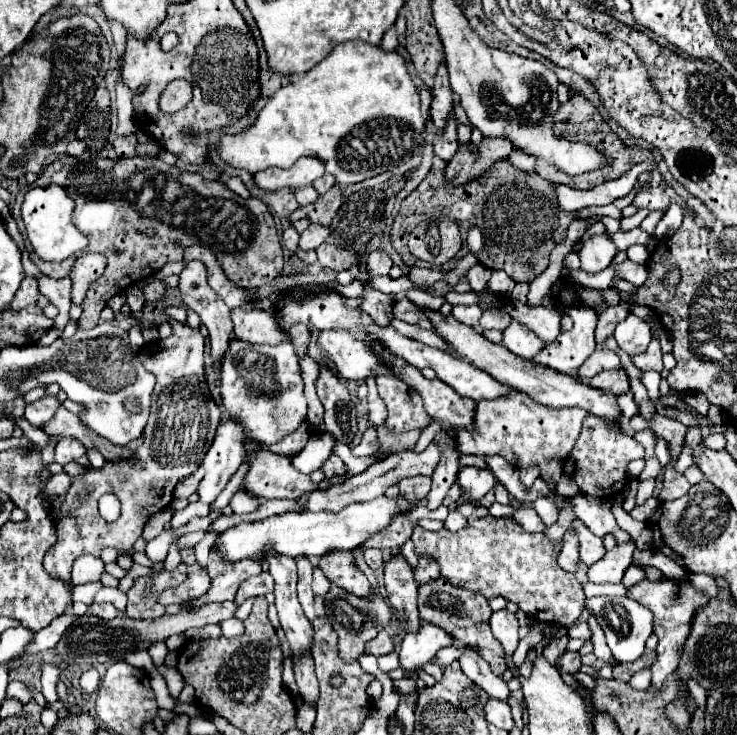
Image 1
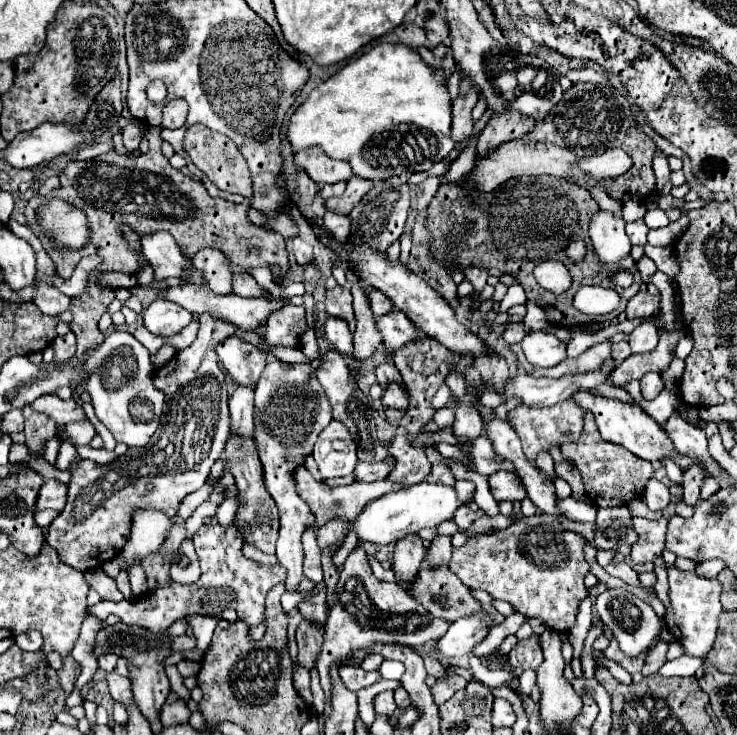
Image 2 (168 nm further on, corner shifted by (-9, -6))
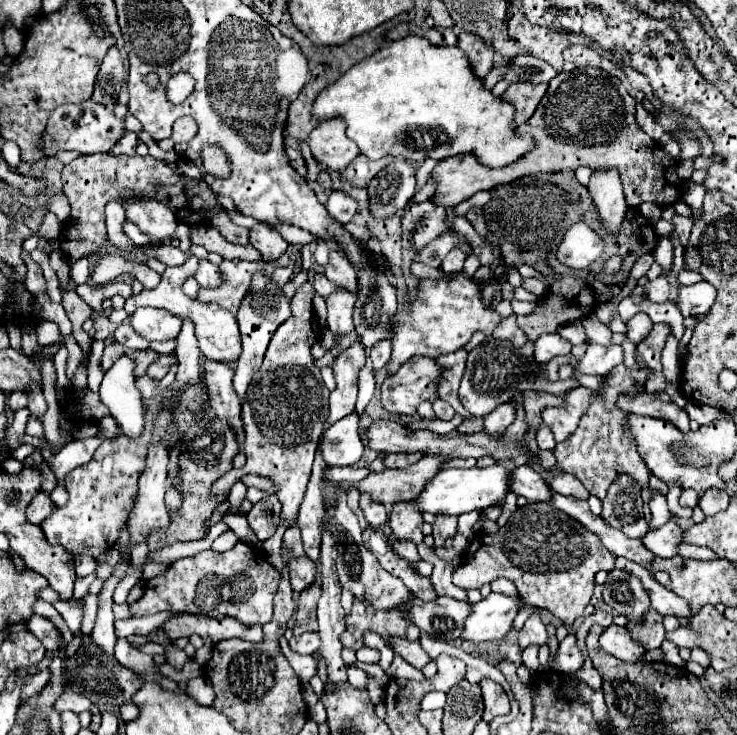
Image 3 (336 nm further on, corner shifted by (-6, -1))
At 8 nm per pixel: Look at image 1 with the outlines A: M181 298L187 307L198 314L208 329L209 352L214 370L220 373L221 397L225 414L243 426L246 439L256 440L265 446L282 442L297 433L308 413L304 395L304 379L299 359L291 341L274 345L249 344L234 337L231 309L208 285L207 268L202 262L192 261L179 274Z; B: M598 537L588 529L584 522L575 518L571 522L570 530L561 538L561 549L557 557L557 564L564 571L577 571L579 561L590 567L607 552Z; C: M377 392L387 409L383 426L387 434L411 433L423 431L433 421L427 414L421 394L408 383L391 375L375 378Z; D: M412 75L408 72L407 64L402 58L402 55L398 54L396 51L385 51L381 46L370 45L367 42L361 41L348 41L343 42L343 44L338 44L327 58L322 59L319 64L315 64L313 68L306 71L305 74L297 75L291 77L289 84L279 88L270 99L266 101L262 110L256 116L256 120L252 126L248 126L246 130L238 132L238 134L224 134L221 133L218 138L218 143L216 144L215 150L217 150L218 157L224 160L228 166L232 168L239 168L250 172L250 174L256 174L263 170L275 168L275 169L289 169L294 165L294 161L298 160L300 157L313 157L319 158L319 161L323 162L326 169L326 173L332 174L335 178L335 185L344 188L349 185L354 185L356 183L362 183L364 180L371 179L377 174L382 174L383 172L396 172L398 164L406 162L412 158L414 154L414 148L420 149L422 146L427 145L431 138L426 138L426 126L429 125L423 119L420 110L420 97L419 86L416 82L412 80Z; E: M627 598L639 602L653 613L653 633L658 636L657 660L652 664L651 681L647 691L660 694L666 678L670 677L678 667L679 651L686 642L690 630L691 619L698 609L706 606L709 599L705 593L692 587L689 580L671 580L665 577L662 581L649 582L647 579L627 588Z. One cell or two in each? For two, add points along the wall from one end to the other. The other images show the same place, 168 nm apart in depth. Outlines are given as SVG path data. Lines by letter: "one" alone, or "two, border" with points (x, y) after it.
A: two, border (235, 337), (221, 359), (219, 371)
B: two, border (570, 529), (577, 537), (579, 560)
C: one
D: one
E: one

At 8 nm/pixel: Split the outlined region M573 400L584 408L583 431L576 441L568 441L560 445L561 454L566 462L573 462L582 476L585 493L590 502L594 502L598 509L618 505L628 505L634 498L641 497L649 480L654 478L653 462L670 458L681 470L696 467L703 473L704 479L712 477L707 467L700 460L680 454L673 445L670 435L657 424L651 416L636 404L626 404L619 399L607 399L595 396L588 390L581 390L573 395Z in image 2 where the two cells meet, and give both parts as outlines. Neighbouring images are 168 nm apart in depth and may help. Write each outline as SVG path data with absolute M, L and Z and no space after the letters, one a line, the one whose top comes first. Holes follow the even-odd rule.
M581 390L574 394L573 400L581 408L584 408L584 411L590 411L594 414L599 433L603 437L603 440L612 444L619 444L622 448L626 448L629 452L638 456L638 458L648 460L648 463L670 458L677 466L681 467L681 470L687 471L689 467L696 467L702 471L704 479L712 477L712 474L708 472L703 462L680 454L675 445L673 445L670 435L667 435L663 427L659 426L657 421L648 416L636 404L626 404L619 399L607 399L595 396L588 390Z
M584 411L583 422L583 431L579 440L568 441L560 445L560 448L566 462L573 462L581 473L589 501L594 502L598 509L601 509L628 505L634 498L641 497L649 480L654 478L653 464L638 458L619 444L603 440L592 412Z

